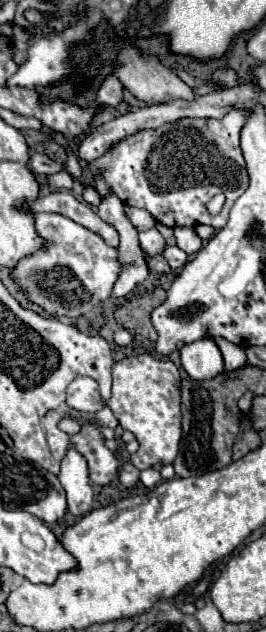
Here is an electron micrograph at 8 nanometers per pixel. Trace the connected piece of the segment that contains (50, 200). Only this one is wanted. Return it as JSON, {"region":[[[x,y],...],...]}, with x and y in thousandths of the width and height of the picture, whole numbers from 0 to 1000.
{"region":[[[188,304],[188,307],[158,307],[128,323],[128,332],[143,335],[211,335],[233,339],[293,354],[308,354],[316,361],[376,370],[406,386],[436,391],[447,386],[444,367],[429,367],[429,361],[414,361],[414,354],[398,354],[338,326],[323,326],[316,320],[286,316],[263,304]]]}

